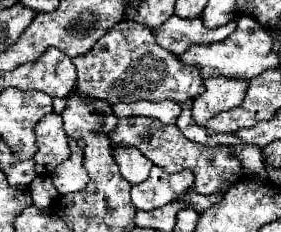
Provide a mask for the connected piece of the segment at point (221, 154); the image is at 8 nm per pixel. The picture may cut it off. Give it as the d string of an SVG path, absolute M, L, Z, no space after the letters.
M120 118L116 128L108 132L108 138L114 148L124 146L124 148L138 148L154 166L160 166L164 172L180 172L180 170L190 170L196 178L194 190L200 194L214 194L216 190L226 190L230 188L238 178L242 178L242 168L240 162L232 156L228 146L204 146L188 140L178 126L168 126L162 124L160 120L154 118Z

